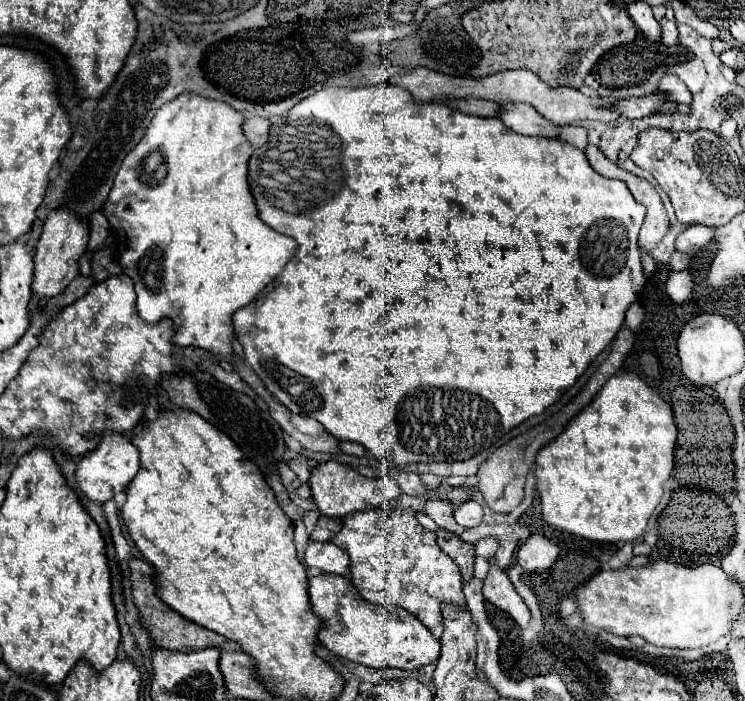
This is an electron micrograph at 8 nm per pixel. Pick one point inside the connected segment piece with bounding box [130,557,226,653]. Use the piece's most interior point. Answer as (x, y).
(170, 630)

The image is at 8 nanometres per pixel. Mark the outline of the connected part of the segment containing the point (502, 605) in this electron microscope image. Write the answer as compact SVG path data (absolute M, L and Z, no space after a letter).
M490 563L490 573L483 581L482 593L488 602L496 605L498 609L506 611L520 627L528 625L530 609L526 607L524 599L516 593L506 571L502 571Z

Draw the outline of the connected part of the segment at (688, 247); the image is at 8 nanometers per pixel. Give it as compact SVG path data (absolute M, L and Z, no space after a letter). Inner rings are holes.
M692 225L688 227L684 233L678 235L676 239L676 249L682 253L698 253L706 243L712 241L715 233L714 227L707 227L706 225Z

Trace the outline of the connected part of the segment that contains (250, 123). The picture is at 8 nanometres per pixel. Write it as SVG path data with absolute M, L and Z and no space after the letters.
M252 117L244 121L244 133L254 149L268 143L268 129L270 129L270 119L266 117Z

